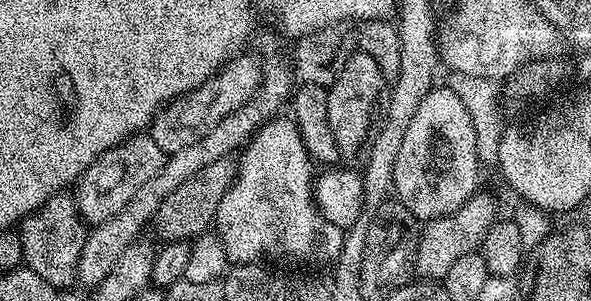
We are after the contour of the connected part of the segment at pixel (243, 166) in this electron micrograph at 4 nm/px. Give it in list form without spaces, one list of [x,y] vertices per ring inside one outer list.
[[[281,117],[265,121],[240,151],[237,175],[217,205],[215,233],[233,264],[253,264],[264,259],[261,258],[264,254],[278,254],[281,258],[294,258],[297,262],[336,263],[345,239],[342,227],[331,224],[317,206],[313,197],[315,163],[303,144],[297,123]]]

